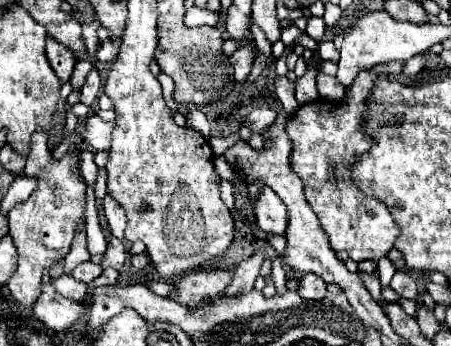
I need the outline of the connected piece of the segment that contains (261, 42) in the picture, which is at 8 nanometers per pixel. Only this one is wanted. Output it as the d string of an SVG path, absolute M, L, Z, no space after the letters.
M250 21L250 25L252 25L252 35L254 35L254 41L256 41L256 47L258 47L262 53L266 53L268 57L272 57L272 45L268 43L266 35L264 35L264 33L260 33L260 29L256 27L256 23L254 23L254 21Z

